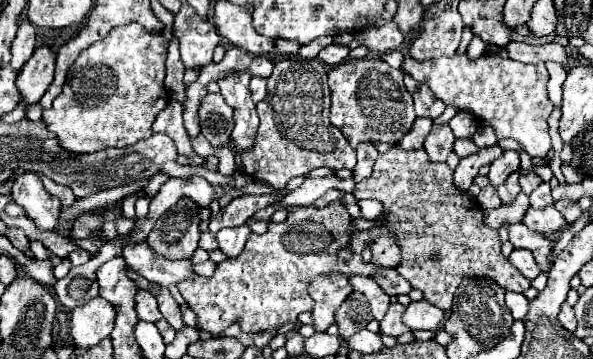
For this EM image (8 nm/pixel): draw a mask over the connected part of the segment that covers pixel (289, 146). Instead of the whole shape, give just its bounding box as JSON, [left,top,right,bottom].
[242,58,356,190]

